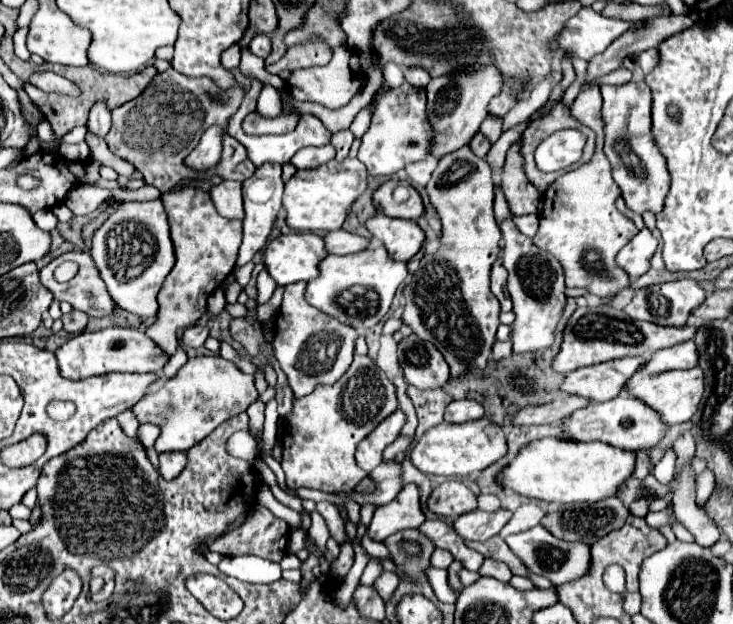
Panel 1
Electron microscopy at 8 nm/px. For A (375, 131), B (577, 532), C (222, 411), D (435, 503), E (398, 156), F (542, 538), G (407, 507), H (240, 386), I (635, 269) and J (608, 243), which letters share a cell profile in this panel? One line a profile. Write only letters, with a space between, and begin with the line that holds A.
A E
B
C H
D
F
G
I
J

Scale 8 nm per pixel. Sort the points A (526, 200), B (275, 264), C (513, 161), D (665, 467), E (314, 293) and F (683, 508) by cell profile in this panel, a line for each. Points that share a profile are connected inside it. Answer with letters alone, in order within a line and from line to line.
A C
B
D
E
F

